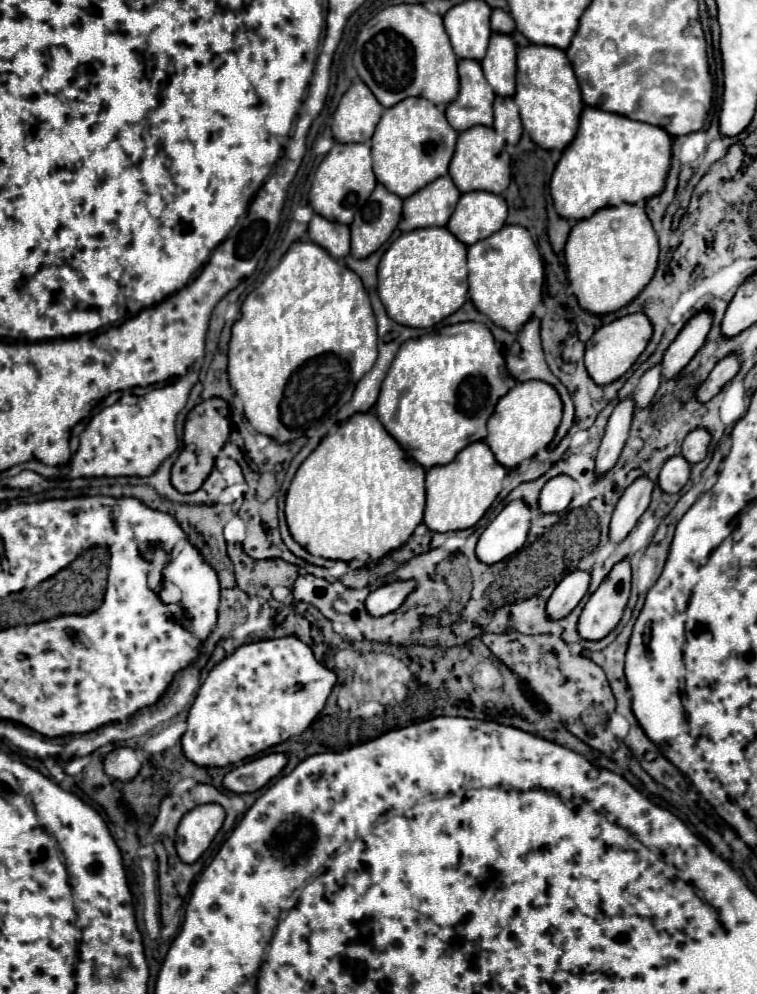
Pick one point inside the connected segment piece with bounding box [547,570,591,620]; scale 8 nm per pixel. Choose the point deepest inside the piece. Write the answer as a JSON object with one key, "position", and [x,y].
{"position":[574,586]}

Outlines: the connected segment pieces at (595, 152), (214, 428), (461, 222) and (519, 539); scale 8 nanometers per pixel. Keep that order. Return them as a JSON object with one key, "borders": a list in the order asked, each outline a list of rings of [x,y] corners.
{"borders":[[[[585,106],[581,112],[577,134],[571,140],[571,144],[563,150],[563,156],[557,162],[549,182],[553,206],[561,218],[583,220],[605,206],[619,206],[623,202],[643,204],[663,190],[669,172],[669,162],[671,162],[671,136],[665,130],[659,130],[659,126],[651,126],[645,122],[635,122],[621,114],[611,114],[605,110]]],[[[221,398],[205,400],[203,404],[195,406],[185,422],[185,434],[183,434],[183,450],[177,456],[173,470],[171,470],[171,484],[181,492],[189,494],[201,488],[201,484],[207,480],[207,476],[213,470],[215,458],[221,452],[221,448],[227,444],[231,434],[231,408]]],[[[475,190],[461,194],[457,208],[447,222],[447,228],[465,244],[471,246],[505,224],[507,202],[499,194]]],[[[511,500],[481,534],[475,550],[477,558],[485,564],[495,564],[511,556],[527,542],[529,528],[531,508],[523,500]]]]}

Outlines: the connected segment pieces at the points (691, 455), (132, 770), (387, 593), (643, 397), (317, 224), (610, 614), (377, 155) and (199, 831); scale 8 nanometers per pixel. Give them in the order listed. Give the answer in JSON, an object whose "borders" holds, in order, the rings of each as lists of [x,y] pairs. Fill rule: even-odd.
{"borders":[[[[703,428],[693,430],[691,434],[687,434],[687,438],[683,442],[683,452],[681,452],[683,458],[691,464],[705,460],[709,442],[711,442],[711,432],[709,430],[703,430]]],[[[115,748],[105,756],[105,772],[117,780],[131,780],[137,776],[141,760],[135,748]]],[[[411,578],[395,580],[391,584],[381,586],[367,596],[367,602],[365,602],[367,612],[371,616],[385,616],[385,614],[397,610],[415,588],[417,588],[417,582]]],[[[661,364],[649,368],[649,370],[641,376],[639,386],[637,386],[637,390],[633,392],[635,408],[645,408],[645,406],[653,400],[659,384],[661,384]]],[[[315,214],[309,222],[309,238],[323,246],[333,258],[343,258],[349,254],[349,226],[331,222]]],[[[623,560],[613,566],[611,574],[607,574],[601,586],[589,596],[577,626],[581,638],[601,640],[619,624],[629,600],[629,588],[631,566],[627,560]]],[[[405,98],[403,102],[397,102],[383,112],[371,138],[373,172],[377,182],[401,198],[415,194],[425,184],[447,174],[455,152],[455,140],[457,130],[451,128],[445,112],[427,98]]],[[[211,802],[207,806],[197,806],[189,810],[177,826],[177,854],[183,862],[195,862],[211,844],[219,828],[223,826],[225,810],[223,806]]]]}

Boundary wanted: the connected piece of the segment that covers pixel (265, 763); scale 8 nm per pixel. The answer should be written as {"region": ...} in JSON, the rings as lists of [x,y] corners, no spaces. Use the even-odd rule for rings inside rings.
{"region":[[[271,752],[253,760],[243,760],[229,774],[225,774],[223,784],[227,790],[237,794],[255,792],[263,788],[271,778],[275,778],[285,768],[285,764],[285,752]]]}

